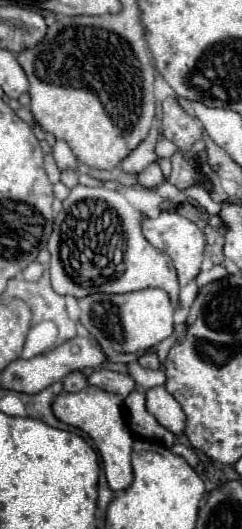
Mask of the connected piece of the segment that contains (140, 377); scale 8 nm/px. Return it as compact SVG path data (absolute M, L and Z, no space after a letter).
M130 362L130 364L128 364L128 372L130 372L130 376L138 382L138 388L140 388L140 390L148 390L148 388L152 388L152 386L160 386L160 384L166 382L164 372L142 368L138 362Z

